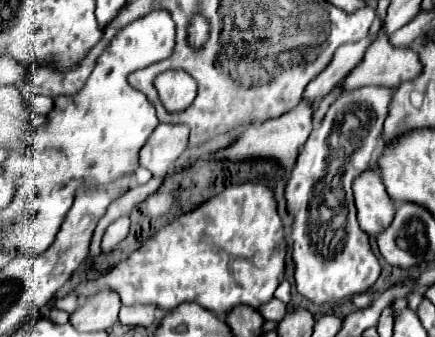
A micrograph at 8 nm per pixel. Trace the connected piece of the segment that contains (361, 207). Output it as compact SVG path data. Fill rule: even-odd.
M372 169L364 171L356 179L354 197L360 229L366 231L370 237L378 237L396 215L396 203L386 193L380 173Z

